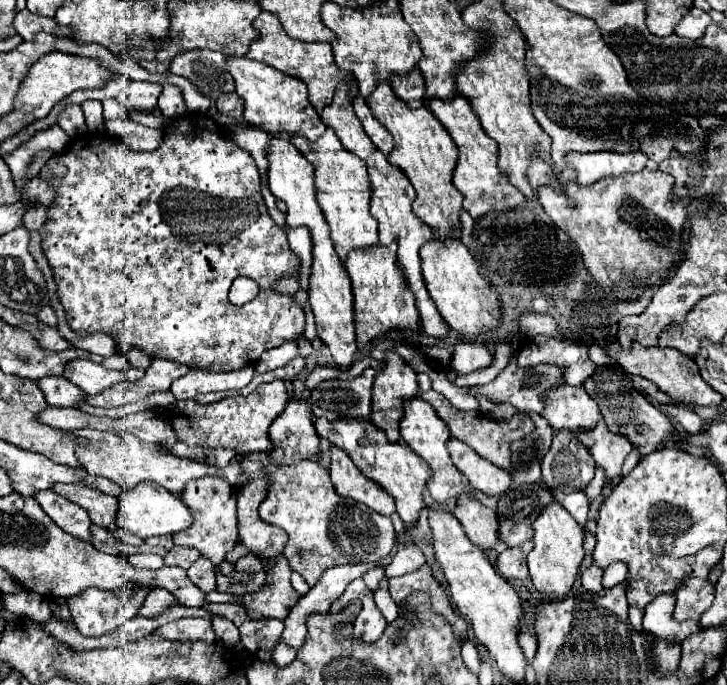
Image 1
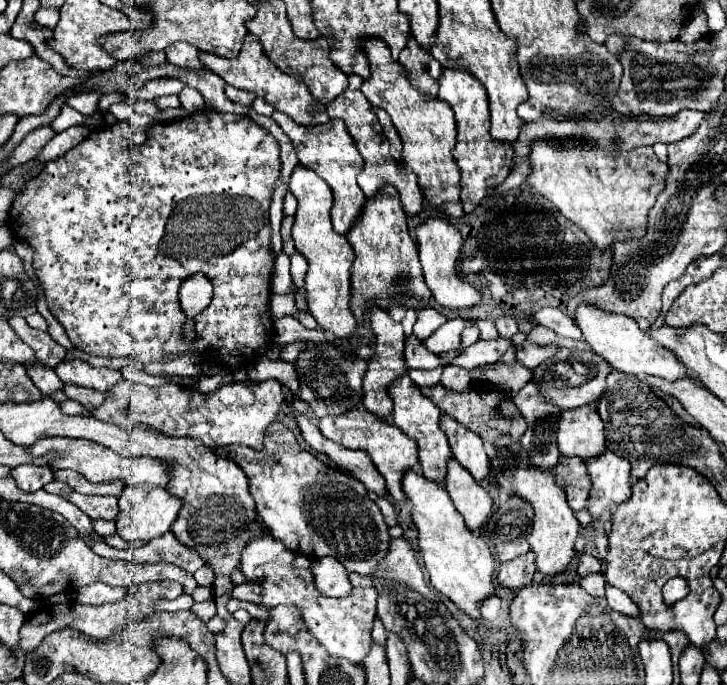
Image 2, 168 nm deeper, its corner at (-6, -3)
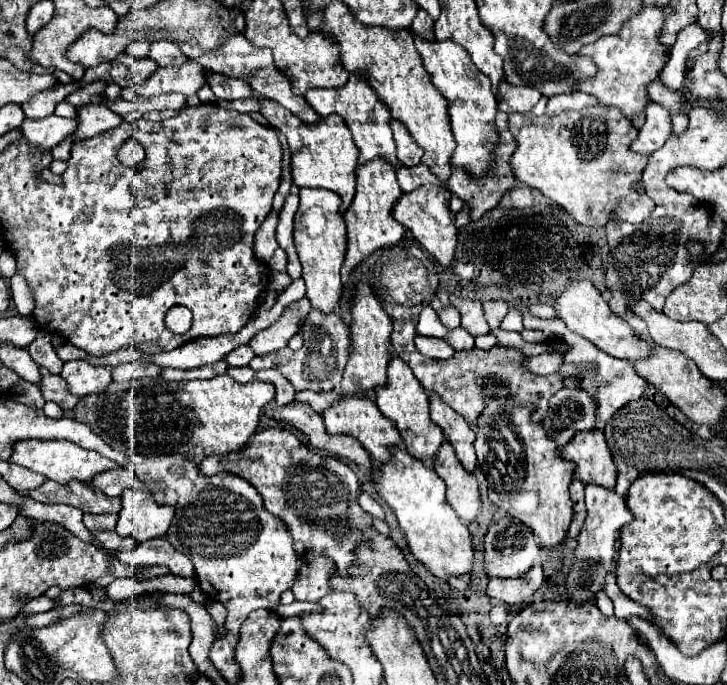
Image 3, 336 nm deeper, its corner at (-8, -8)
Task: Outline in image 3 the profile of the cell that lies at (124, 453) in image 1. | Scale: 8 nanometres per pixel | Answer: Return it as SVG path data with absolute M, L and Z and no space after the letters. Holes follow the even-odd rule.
M22 440L22 442L14 442L10 462L20 464L20 466L36 472L36 474L42 474L48 480L54 480L58 484L66 484L70 480L92 482L92 478L96 474L110 470L110 468L118 468L116 462L100 456L94 450L84 450L70 440Z

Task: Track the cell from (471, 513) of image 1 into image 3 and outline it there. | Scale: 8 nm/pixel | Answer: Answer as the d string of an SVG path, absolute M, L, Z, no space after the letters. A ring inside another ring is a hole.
M446 440L438 448L438 454L434 458L434 470L446 482L446 500L454 508L454 512L460 516L460 520L464 522L476 520L476 516L482 510L478 482L474 474L466 472L460 466L454 454L454 448Z

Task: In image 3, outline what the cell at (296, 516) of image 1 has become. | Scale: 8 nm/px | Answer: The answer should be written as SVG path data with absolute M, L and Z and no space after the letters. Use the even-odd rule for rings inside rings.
M266 428L250 438L246 450L204 458L200 470L206 476L228 472L250 482L262 496L264 508L288 524L296 554L300 558L308 554L330 556L346 578L350 562L356 558L354 550L362 542L362 528L370 526L370 522L364 518L366 512L358 506L358 478L340 458L312 452L290 430Z

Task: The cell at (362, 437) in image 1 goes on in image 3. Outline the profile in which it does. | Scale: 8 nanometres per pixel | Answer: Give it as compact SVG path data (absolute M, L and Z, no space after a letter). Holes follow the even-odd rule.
M342 396L330 410L324 410L322 416L324 416L324 422L326 422L328 434L350 434L350 436L358 438L376 462L386 462L390 458L388 446L400 446L400 442L402 442L394 422L390 422L382 416L382 412L378 410L378 406L372 398Z

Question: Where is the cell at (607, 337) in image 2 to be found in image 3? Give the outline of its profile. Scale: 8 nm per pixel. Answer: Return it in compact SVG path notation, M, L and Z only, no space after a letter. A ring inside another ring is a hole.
M570 280L566 284L562 296L558 296L554 304L556 304L554 308L556 308L558 318L562 318L564 324L572 332L576 332L582 338L590 340L600 350L604 350L604 352L608 352L608 354L612 354L616 358L632 360L632 362L648 356L650 344L646 340L642 340L642 338L636 338L632 334L630 326L610 310L610 306L606 304L602 294L596 290L596 286L590 280Z

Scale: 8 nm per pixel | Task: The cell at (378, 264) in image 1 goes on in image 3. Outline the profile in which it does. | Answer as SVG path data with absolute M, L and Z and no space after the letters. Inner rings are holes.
M372 158L366 164L356 166L356 196L348 210L344 212L346 222L346 258L342 264L342 282L348 282L350 272L370 256L370 252L376 252L378 248L386 248L396 244L400 238L404 238L404 226L400 222L394 222L392 208L394 202L402 196L402 190L396 182L396 168L390 166L384 158Z

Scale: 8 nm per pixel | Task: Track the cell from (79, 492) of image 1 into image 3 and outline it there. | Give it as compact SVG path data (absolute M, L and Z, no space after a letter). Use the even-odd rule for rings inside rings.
M44 480L40 488L20 494L44 504L70 504L74 508L80 508L82 512L92 512L92 514L120 512L120 498L108 498L106 494L100 494L100 490L94 490L82 482L58 484Z

